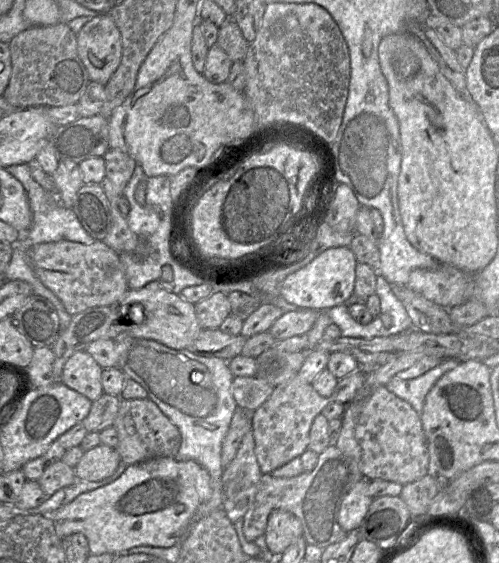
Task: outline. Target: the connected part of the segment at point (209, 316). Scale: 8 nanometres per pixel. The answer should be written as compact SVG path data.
M218 291L194 304L194 310L202 329L218 329L231 314L231 305L227 295Z

